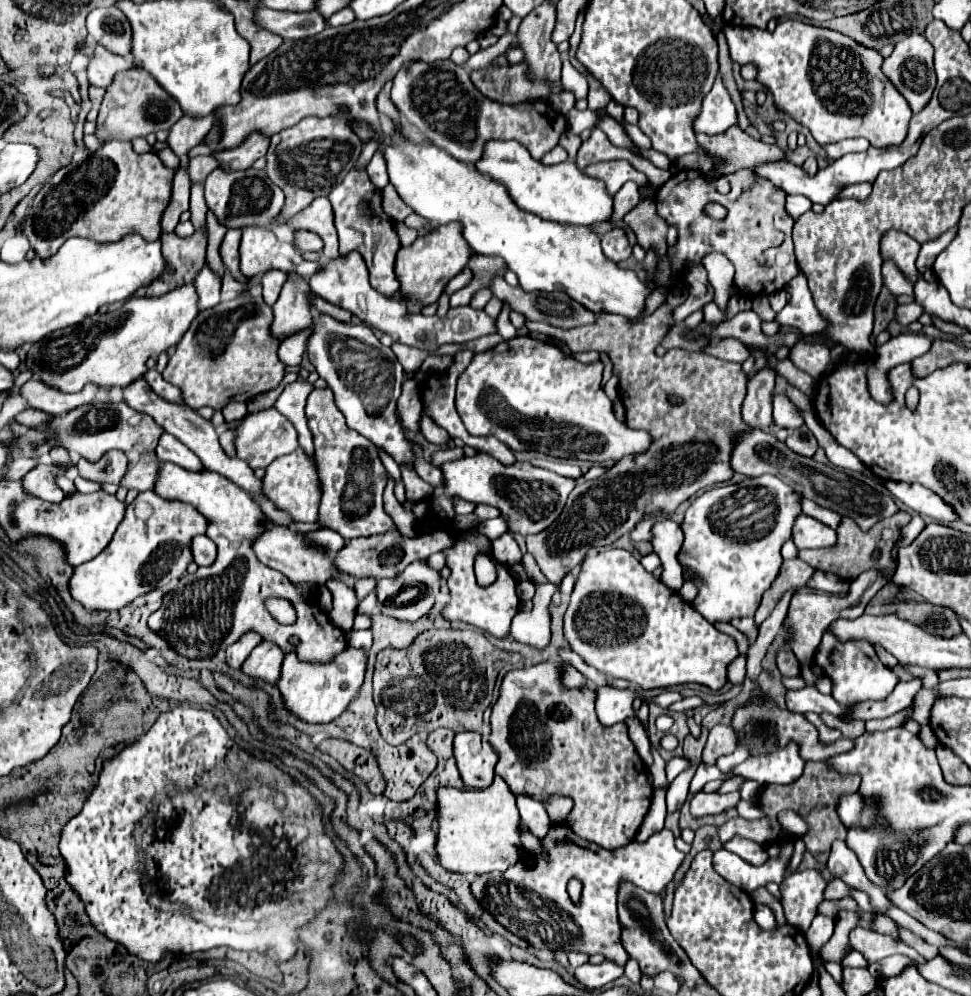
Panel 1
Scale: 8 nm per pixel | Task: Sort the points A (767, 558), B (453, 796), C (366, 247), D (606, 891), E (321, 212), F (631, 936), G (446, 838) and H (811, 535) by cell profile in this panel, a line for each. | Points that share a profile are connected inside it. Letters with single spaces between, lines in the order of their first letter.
A
B G
C
D
E
F
H

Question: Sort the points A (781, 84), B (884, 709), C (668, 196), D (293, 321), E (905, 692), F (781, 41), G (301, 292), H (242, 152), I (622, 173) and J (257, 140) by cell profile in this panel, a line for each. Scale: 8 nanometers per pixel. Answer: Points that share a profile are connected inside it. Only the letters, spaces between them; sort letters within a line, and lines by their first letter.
A F
B E
C
D G
H J
I

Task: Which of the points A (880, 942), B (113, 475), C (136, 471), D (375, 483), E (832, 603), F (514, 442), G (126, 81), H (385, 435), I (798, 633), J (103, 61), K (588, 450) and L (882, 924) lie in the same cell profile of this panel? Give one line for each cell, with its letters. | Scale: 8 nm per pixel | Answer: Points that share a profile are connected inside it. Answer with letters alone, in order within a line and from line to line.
A
B
C
D
E I
F K
G
H
J
L

